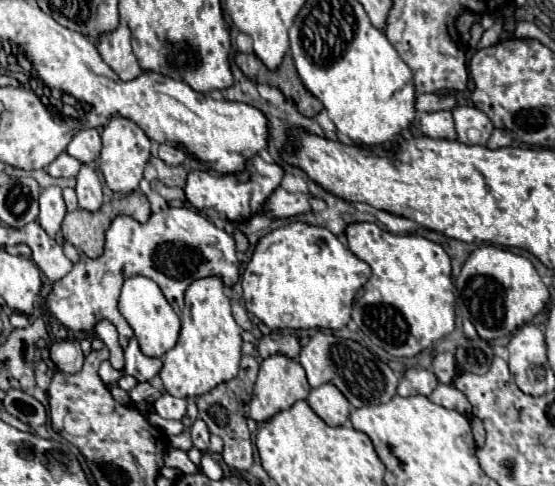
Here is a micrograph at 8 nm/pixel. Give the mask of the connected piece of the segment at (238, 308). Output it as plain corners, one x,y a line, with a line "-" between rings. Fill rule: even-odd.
233,302
231,308
233,308
233,318
235,318
235,322
237,322
243,330
251,330
251,320
249,320
247,310
245,310
239,302

